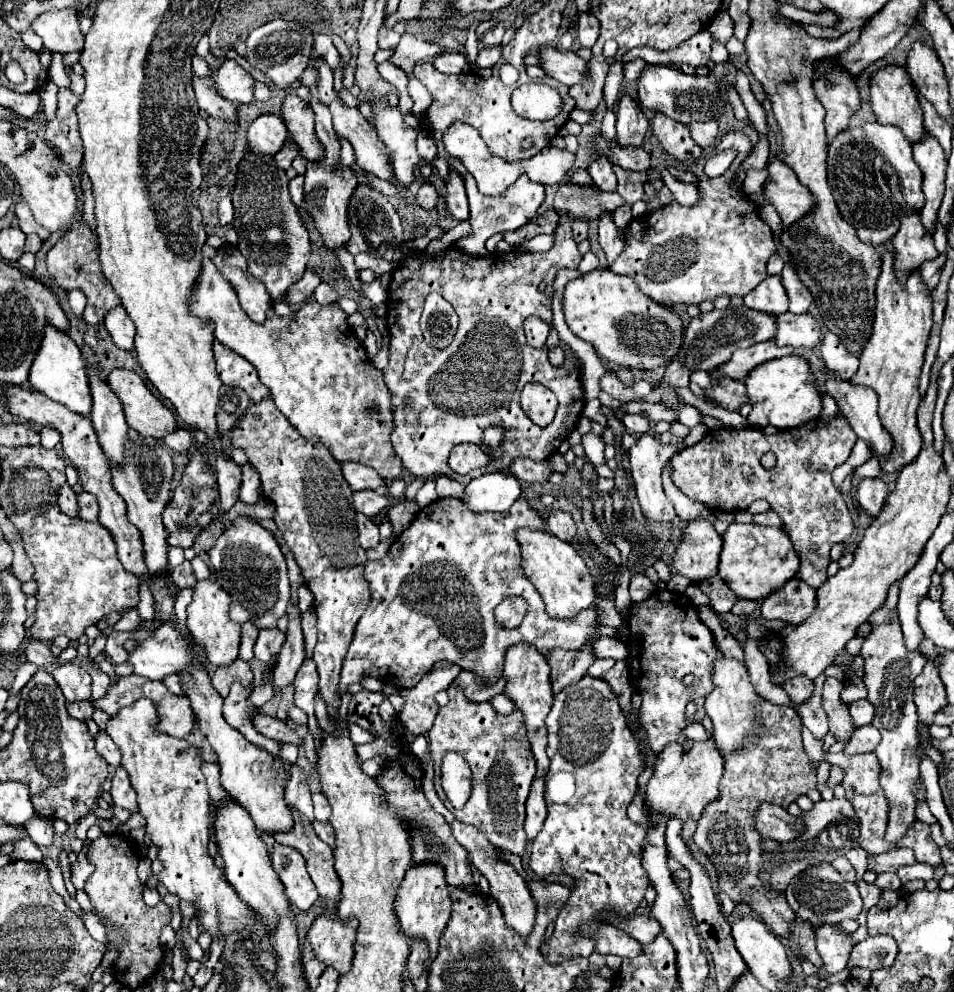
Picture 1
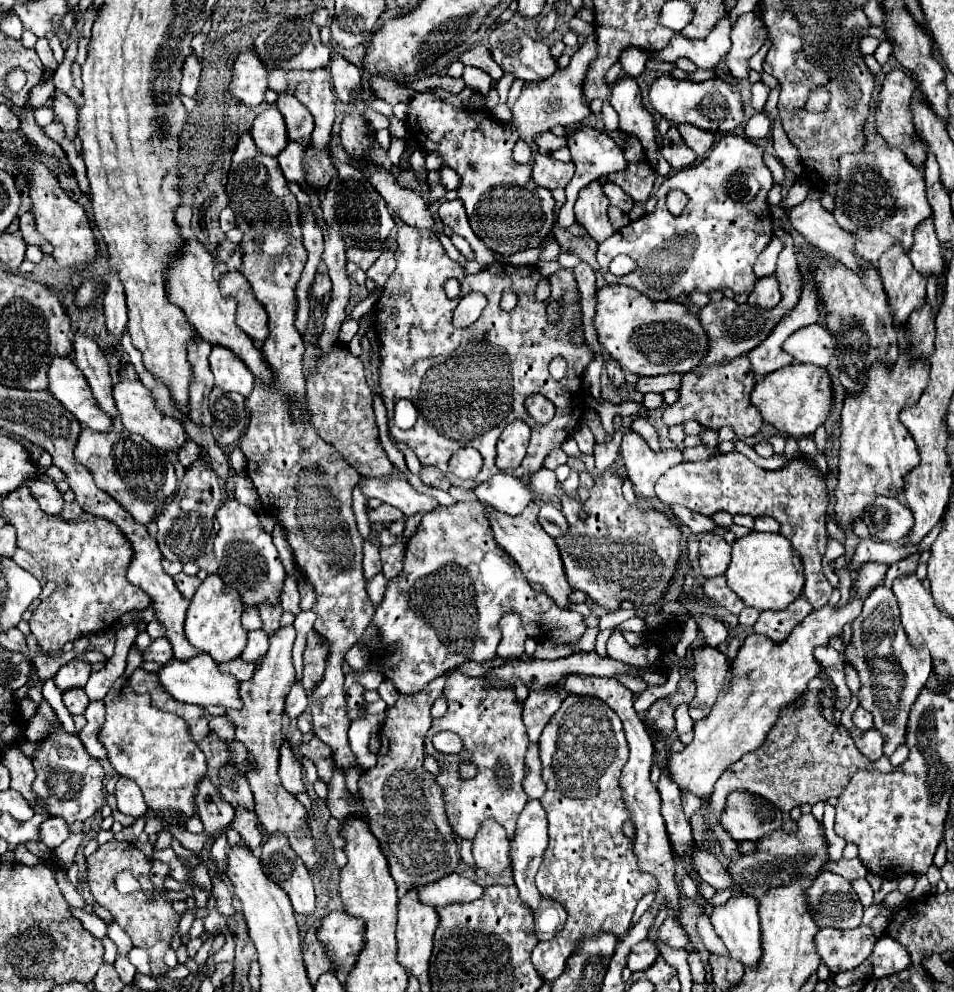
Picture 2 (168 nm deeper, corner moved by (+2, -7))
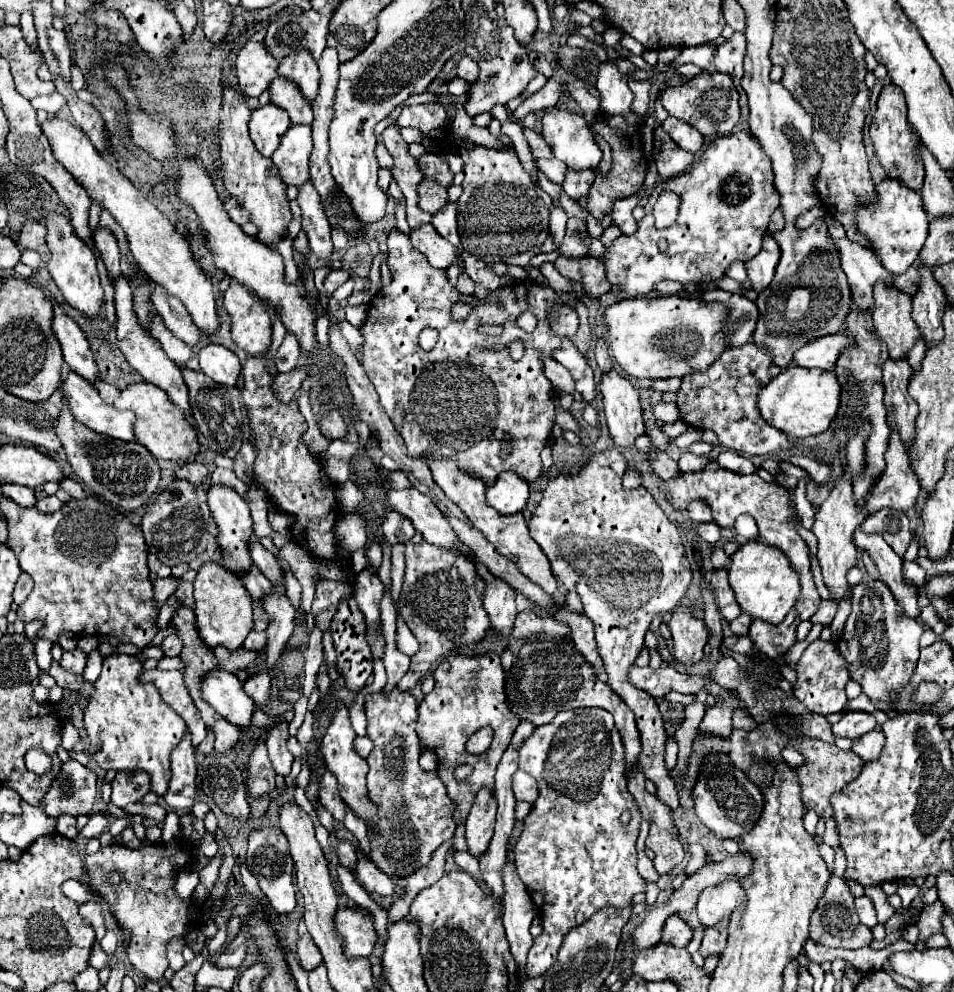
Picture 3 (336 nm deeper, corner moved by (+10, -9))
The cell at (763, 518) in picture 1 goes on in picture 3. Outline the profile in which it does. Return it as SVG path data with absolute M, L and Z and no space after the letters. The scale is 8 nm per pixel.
M739 515L733 529L743 539L759 539L759 529L757 529L757 523L753 521L751 515Z

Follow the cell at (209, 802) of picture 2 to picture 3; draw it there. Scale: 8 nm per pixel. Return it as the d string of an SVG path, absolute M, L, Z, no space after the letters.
M189 733L171 753L171 781L169 791L165 795L167 805L173 809L177 805L179 811L191 809L197 797L197 765L195 765L195 749L191 745Z

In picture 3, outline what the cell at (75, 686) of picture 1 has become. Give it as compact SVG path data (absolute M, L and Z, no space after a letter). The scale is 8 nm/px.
M75 647L75 649L69 649L69 651L63 653L59 665L65 667L67 671L75 673L75 675L81 675L83 669L85 669L85 659L87 659L87 655L85 655L81 649Z

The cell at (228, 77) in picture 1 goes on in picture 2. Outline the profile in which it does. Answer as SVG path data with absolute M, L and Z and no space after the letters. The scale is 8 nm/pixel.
M243 51L233 67L231 95L245 105L255 107L265 101L267 91L267 65L255 51Z

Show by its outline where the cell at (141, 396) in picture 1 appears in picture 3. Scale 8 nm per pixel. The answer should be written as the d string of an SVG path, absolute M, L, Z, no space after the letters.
M137 383L137 385L127 385L119 397L113 401L117 409L129 409L135 413L135 439L137 443L145 445L153 457L157 459L173 459L173 461L185 461L193 457L199 451L199 441L197 441L197 431L185 423L183 413L177 405L173 405L167 399L167 393L151 383Z

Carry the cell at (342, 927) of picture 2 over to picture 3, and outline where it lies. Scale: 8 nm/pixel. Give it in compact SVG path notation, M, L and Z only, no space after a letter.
M339 909L335 913L335 931L343 939L343 953L347 957L369 957L377 935L373 929L373 919L363 909Z

